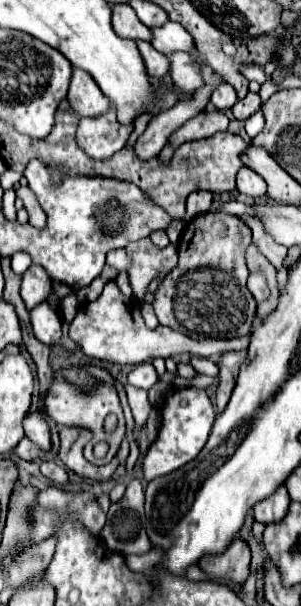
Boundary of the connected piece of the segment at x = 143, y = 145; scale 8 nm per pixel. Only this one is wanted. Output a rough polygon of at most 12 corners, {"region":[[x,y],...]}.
{"region":[[213,75],[191,99],[155,115],[137,139],[141,161],[157,157],[169,135],[205,109],[221,77]]}

